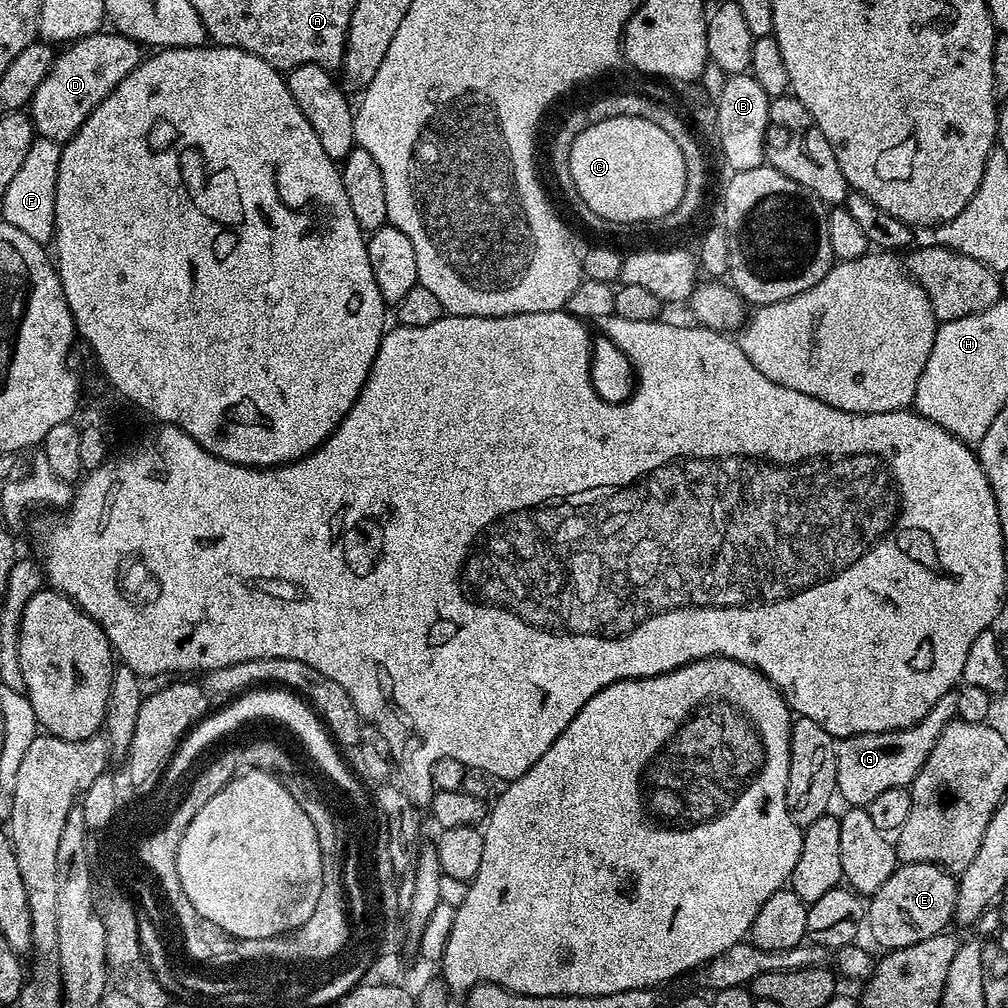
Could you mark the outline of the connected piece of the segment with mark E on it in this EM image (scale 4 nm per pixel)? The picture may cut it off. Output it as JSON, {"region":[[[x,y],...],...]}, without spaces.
{"region":[[[901,863],[892,871],[890,876],[886,878],[876,892],[871,893],[870,899],[866,904],[866,932],[872,935],[872,940],[876,944],[881,944],[881,949],[891,950],[893,948],[901,948],[902,946],[914,946],[914,942],[922,942],[926,938],[934,938],[939,932],[945,931],[949,924],[953,921],[956,906],[956,881],[957,877],[949,872],[947,868],[940,867],[939,864],[905,864]]]}

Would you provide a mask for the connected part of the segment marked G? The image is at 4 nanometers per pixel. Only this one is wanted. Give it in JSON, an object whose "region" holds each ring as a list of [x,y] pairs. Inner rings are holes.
{"region":[[[951,689],[938,698],[924,717],[907,728],[894,731],[863,732],[862,735],[843,737],[836,745],[836,789],[847,805],[865,807],[876,794],[884,790],[911,785],[917,770],[925,764],[934,742],[949,721],[957,717],[958,696]]]}

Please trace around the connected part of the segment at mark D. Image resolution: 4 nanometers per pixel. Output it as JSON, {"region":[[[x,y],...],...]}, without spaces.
{"region":[[[101,30],[81,36],[67,45],[64,53],[57,55],[52,62],[52,68],[32,95],[30,115],[32,124],[36,127],[37,137],[45,140],[66,142],[82,126],[82,122],[117,88],[132,71],[140,65],[142,59],[141,45],[128,36],[121,36],[115,30]]]}

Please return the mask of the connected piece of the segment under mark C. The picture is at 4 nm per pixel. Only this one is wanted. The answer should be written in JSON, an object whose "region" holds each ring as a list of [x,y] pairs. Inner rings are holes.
{"region":[[[607,115],[603,118],[593,119],[591,124],[574,138],[573,144],[570,146],[569,170],[570,176],[573,178],[573,184],[577,188],[578,194],[581,195],[583,202],[586,202],[595,214],[604,219],[613,220],[618,226],[636,224],[639,220],[663,221],[678,206],[678,202],[682,199],[683,187],[686,186],[686,162],[682,158],[681,150],[678,150],[678,142],[674,142],[674,138],[670,138],[670,134],[666,134],[666,130],[662,130],[662,126],[654,126],[654,122],[650,122],[641,116]]]}

